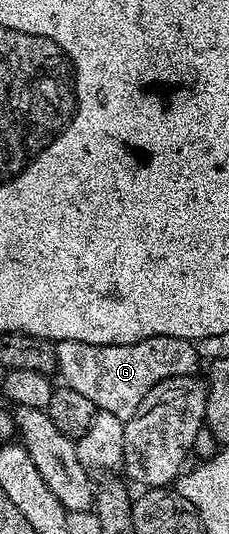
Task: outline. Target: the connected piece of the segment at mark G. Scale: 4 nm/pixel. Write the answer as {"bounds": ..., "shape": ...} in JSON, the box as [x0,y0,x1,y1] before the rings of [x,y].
{"bounds":[55,336,202,422],"shape":[[[154,336],[146,340],[138,340],[134,344],[118,344],[117,346],[99,346],[98,344],[82,344],[78,340],[66,340],[55,343],[56,368],[63,385],[74,388],[74,392],[82,392],[86,400],[95,404],[97,410],[110,412],[118,416],[118,420],[128,422],[138,412],[138,404],[158,384],[167,378],[195,375],[196,365],[202,359],[196,354],[196,347],[189,339],[178,336]]]}

